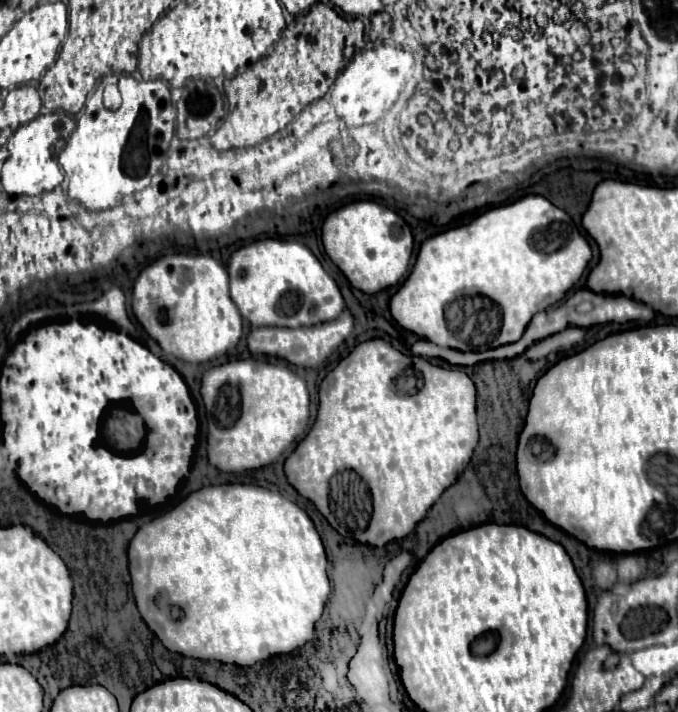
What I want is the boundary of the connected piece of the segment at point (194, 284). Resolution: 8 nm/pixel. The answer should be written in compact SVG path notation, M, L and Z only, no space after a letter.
M169 255L141 271L133 287L133 313L163 351L187 363L207 363L235 349L243 335L243 321L229 297L227 269L209 255Z

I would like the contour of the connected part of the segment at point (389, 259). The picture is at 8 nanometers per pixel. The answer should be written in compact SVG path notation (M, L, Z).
M373 201L349 203L331 213L323 223L321 239L331 261L343 271L349 283L363 293L377 293L397 285L407 273L413 253L413 235L409 225L391 209Z

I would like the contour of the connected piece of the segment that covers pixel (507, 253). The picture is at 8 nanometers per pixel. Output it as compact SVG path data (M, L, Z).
M529 195L511 205L489 209L469 225L449 229L427 239L421 245L411 275L391 297L389 309L393 319L403 329L413 331L415 335L433 341L439 347L487 351L491 347L519 341L531 317L561 301L565 293L581 279L591 257L591 245L579 233L571 217L545 197Z

